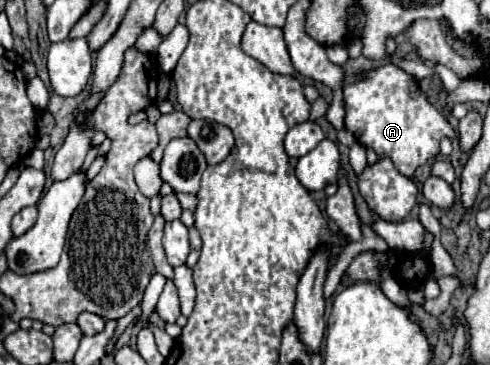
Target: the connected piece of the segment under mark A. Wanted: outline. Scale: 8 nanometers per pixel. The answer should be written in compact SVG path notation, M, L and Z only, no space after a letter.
M387 64L387 66L381 66L373 72L369 72L367 78L363 78L355 84L349 84L343 90L343 94L345 94L345 130L351 132L361 146L373 148L379 158L389 158L393 162L393 166L407 178L413 176L417 166L425 164L431 156L439 154L439 140L443 136L455 138L455 130L451 128L449 120L445 116L437 114L437 110L427 102L427 98L415 86L415 78L397 66Z

